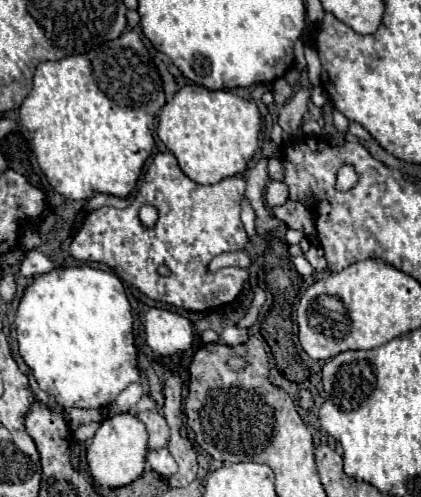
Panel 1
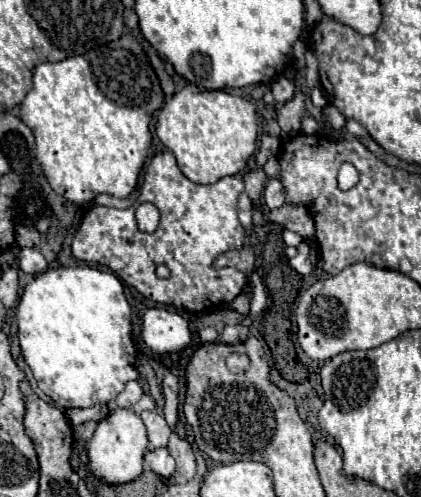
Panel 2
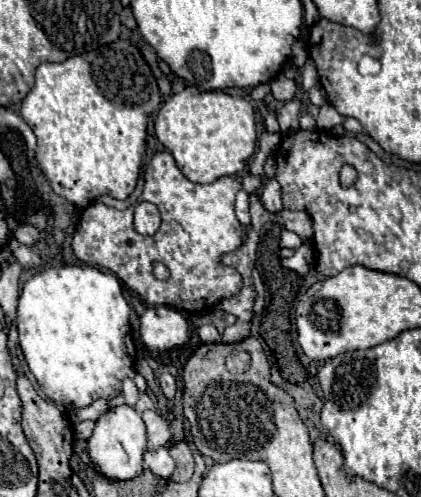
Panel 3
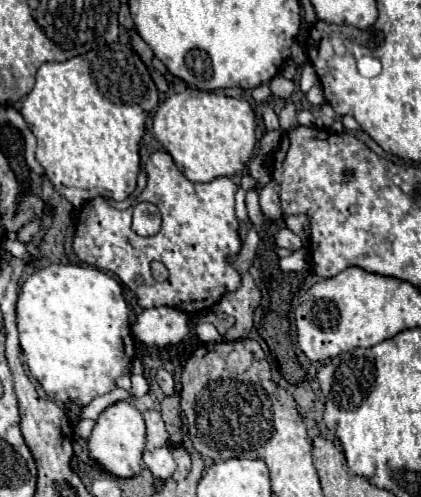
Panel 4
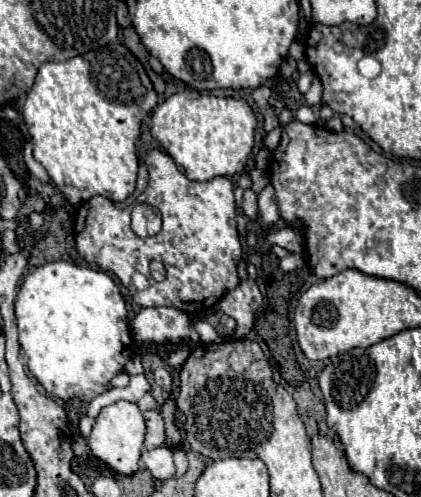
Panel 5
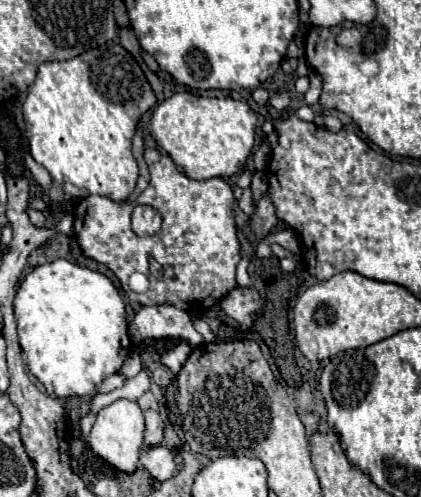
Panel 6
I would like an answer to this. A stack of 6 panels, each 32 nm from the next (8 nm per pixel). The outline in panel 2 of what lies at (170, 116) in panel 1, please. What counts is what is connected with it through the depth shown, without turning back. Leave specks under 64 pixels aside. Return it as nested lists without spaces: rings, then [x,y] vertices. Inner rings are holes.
[[[188,84],[180,92],[176,92],[160,110],[156,118],[156,136],[160,142],[172,150],[176,156],[178,168],[182,174],[196,184],[214,184],[224,176],[234,176],[244,172],[248,158],[254,154],[258,146],[258,122],[256,122],[256,106],[240,96],[224,90],[198,90],[198,86]]]

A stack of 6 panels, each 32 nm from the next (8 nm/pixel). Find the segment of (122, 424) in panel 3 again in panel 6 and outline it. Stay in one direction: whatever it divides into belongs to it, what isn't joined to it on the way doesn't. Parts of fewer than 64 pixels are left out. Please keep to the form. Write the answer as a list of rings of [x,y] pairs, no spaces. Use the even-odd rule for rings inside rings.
[[[116,400],[98,412],[96,422],[94,422],[92,432],[88,434],[86,442],[100,458],[104,458],[114,468],[118,468],[122,472],[134,472],[136,464],[138,464],[140,448],[142,448],[142,434],[144,434],[144,414],[142,414],[138,402]]]

